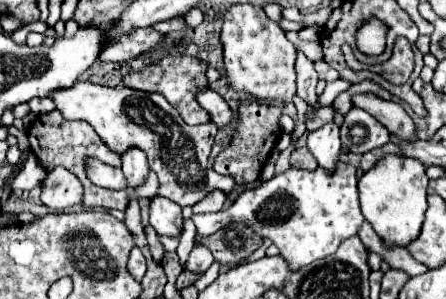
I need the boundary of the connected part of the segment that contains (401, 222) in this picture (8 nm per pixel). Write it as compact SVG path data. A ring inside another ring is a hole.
M393 154L385 156L359 180L361 212L365 220L375 228L377 236L383 240L383 246L405 248L419 236L427 210L427 184L429 178L425 176L425 166L419 160L399 158Z

